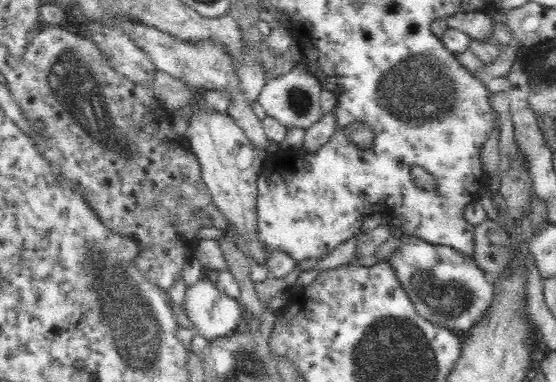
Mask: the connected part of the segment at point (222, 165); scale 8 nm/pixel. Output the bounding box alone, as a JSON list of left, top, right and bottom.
[186,112,269,268]

